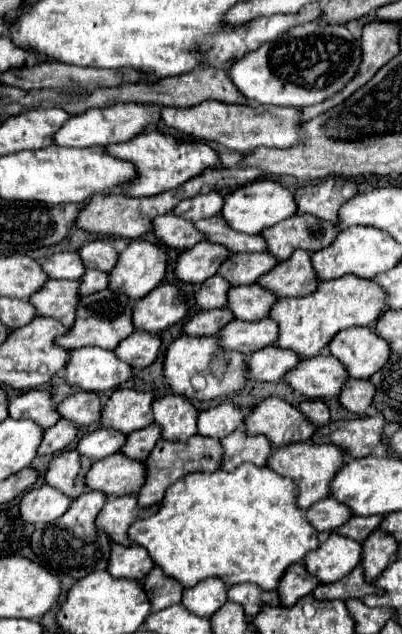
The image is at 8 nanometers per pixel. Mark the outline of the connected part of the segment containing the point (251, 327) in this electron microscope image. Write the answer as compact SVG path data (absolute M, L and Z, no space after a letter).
M263 318L259 322L241 322L231 320L217 332L217 342L221 350L237 350L243 354L265 348L277 340L277 324L271 318Z

